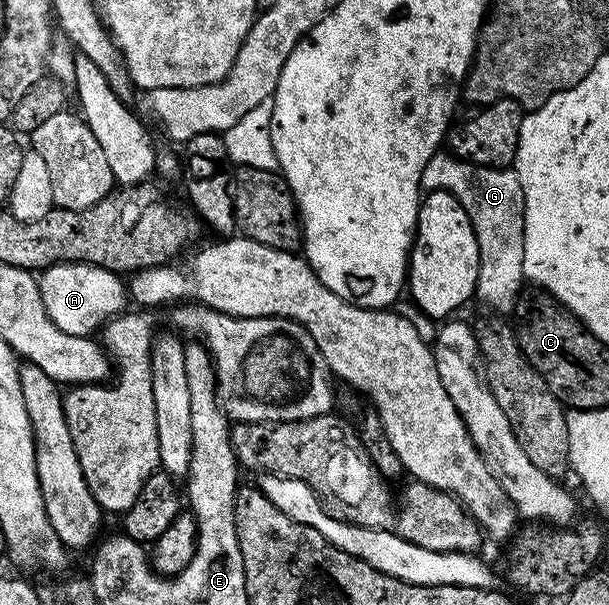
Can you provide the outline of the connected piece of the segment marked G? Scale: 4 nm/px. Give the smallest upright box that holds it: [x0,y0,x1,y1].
[421,151,525,314]

